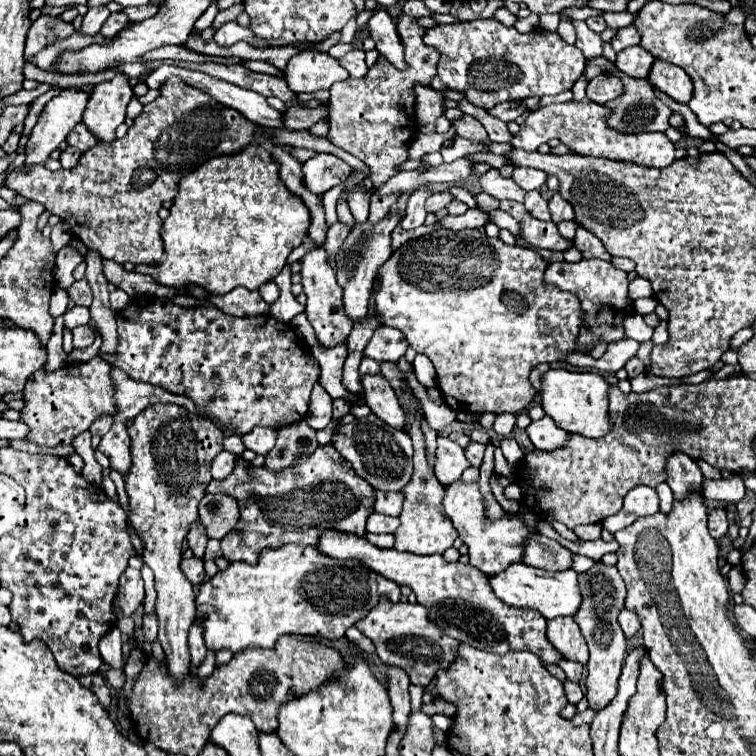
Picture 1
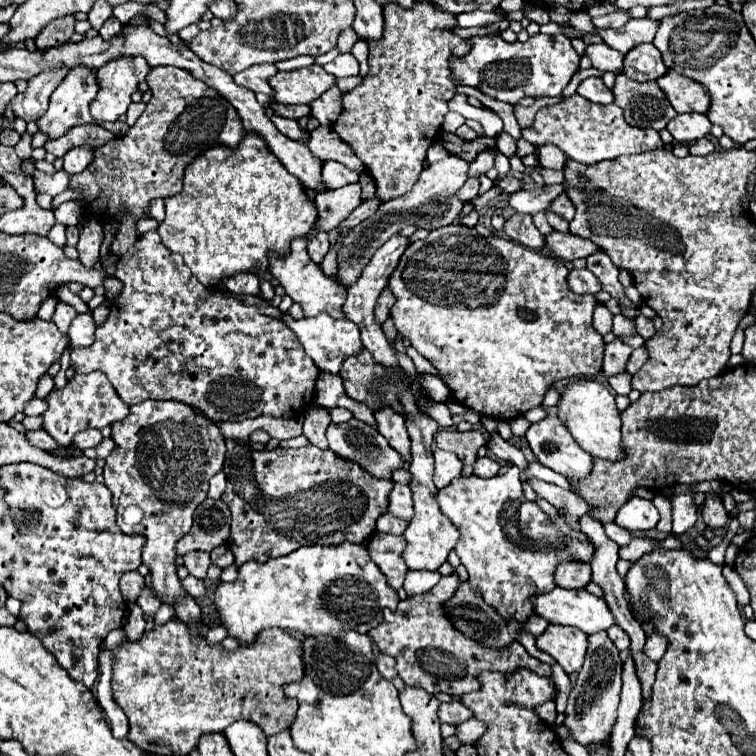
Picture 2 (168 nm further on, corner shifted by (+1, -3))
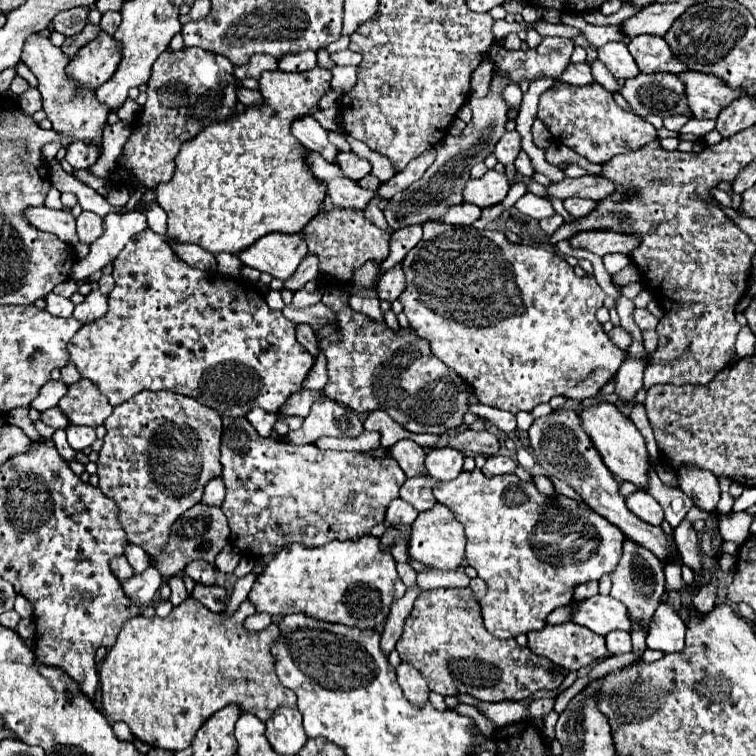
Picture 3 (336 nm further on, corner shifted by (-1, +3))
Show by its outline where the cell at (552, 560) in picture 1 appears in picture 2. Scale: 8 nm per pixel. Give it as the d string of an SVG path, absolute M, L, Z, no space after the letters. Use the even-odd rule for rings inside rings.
M583 562L559 564L555 572L555 582L561 588L585 588L591 582L591 566Z

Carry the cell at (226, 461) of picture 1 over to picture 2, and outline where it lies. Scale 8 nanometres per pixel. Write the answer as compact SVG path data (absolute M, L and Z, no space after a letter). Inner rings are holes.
M219 472L219 474L215 474L215 476L209 480L209 498L219 500L221 494L223 494L223 490L225 490L225 474Z

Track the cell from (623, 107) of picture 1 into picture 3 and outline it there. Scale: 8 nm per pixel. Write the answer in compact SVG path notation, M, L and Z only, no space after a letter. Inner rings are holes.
M637 74L625 80L621 94L627 100L633 114L647 118L657 114L667 118L671 114L691 116L685 102L685 88L675 74Z

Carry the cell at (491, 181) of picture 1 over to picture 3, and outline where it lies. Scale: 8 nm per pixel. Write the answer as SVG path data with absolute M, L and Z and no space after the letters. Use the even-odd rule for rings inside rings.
M581 176L581 178L565 178L561 182L551 182L547 188L547 194L559 200L579 196L579 198L591 198L591 200L601 200L609 196L615 186L613 182L601 178L601 176Z

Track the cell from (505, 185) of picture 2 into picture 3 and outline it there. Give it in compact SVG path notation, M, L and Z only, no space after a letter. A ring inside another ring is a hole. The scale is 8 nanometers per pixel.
M489 170L479 180L469 180L465 184L463 198L465 198L465 202L471 202L479 208L487 208L487 206L495 206L495 204L503 202L509 188L511 188L511 184L505 174Z

